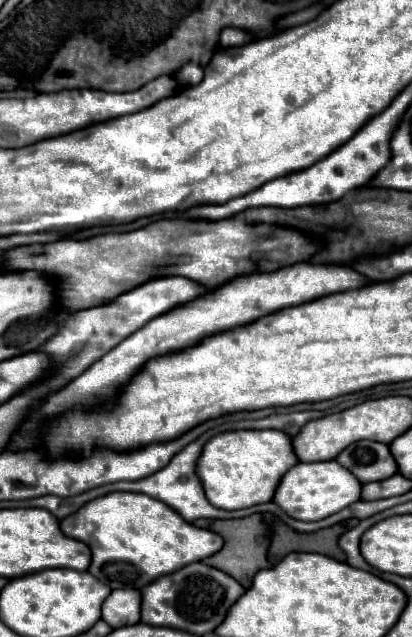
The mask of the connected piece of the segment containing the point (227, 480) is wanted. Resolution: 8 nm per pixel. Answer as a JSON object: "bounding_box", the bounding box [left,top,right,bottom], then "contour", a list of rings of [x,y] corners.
{"bounding_box":[197,430,297,510],"contour":[[[233,430],[213,436],[197,460],[197,476],[215,508],[241,510],[273,500],[281,476],[297,464],[291,438],[279,430]]]}

